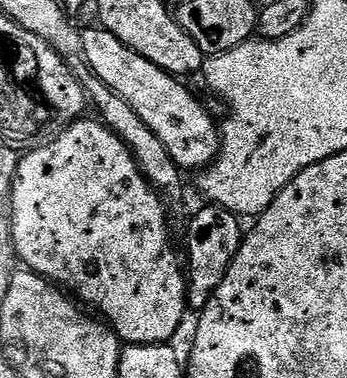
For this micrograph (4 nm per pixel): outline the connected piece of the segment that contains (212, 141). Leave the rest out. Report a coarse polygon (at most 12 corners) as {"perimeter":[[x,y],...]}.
{"perimeter":[[86,29],[85,62],[182,171],[221,153],[208,108],[111,31]]}

